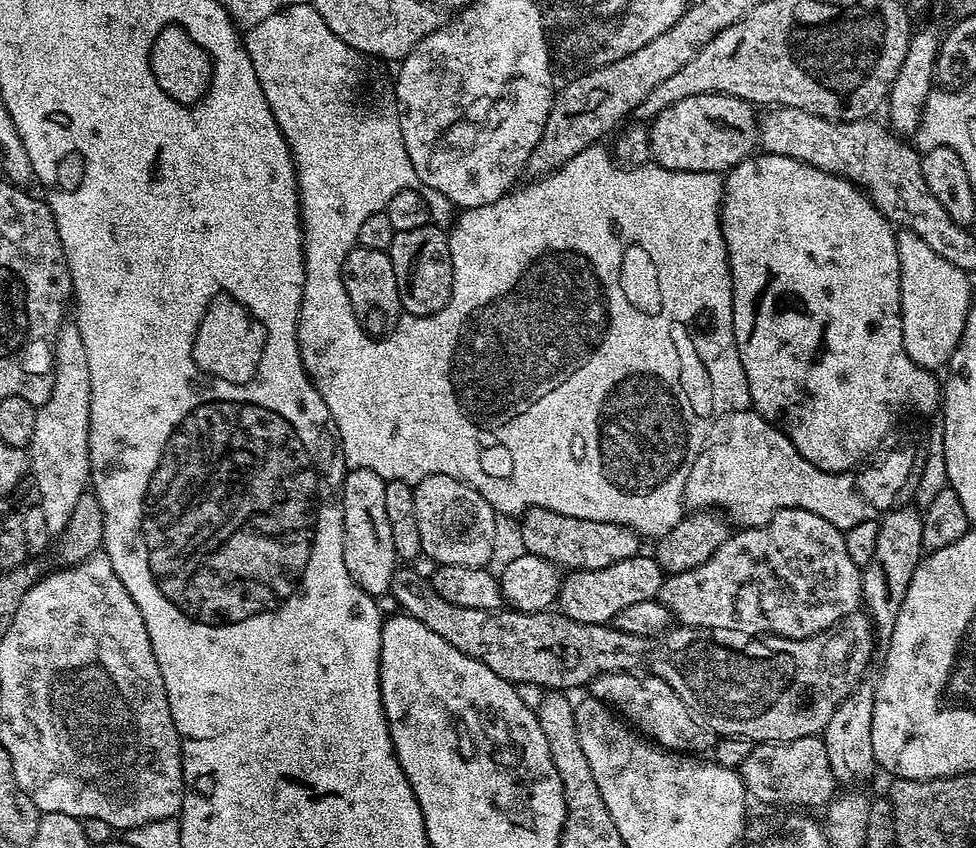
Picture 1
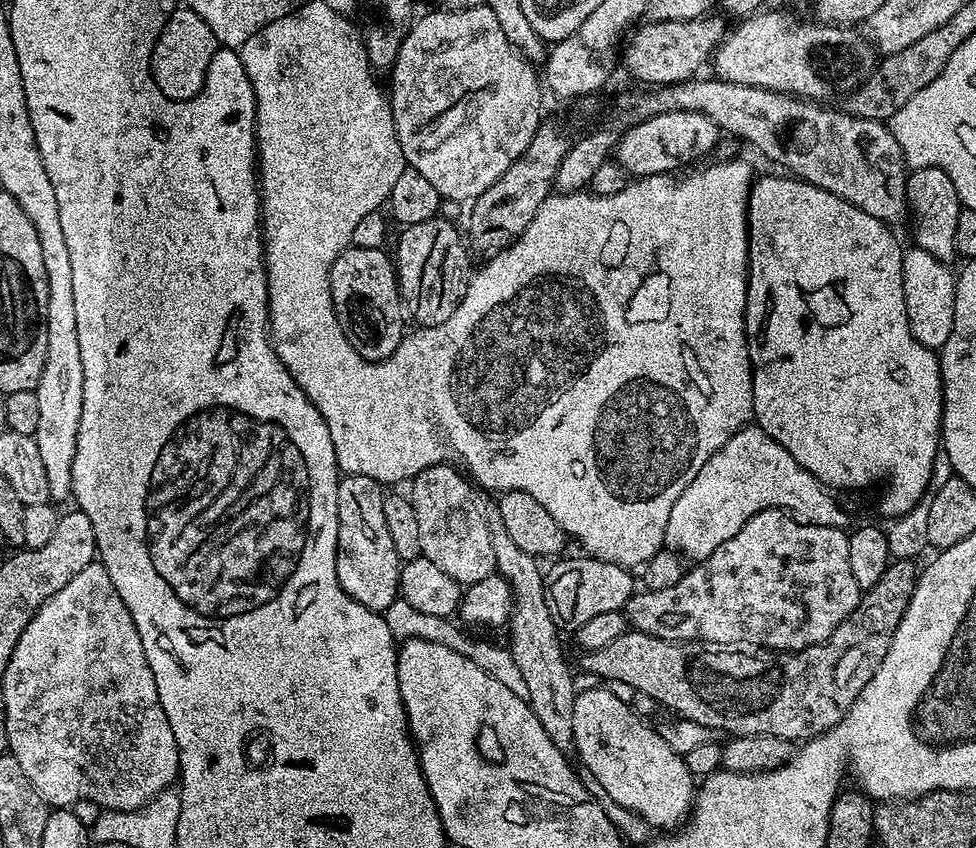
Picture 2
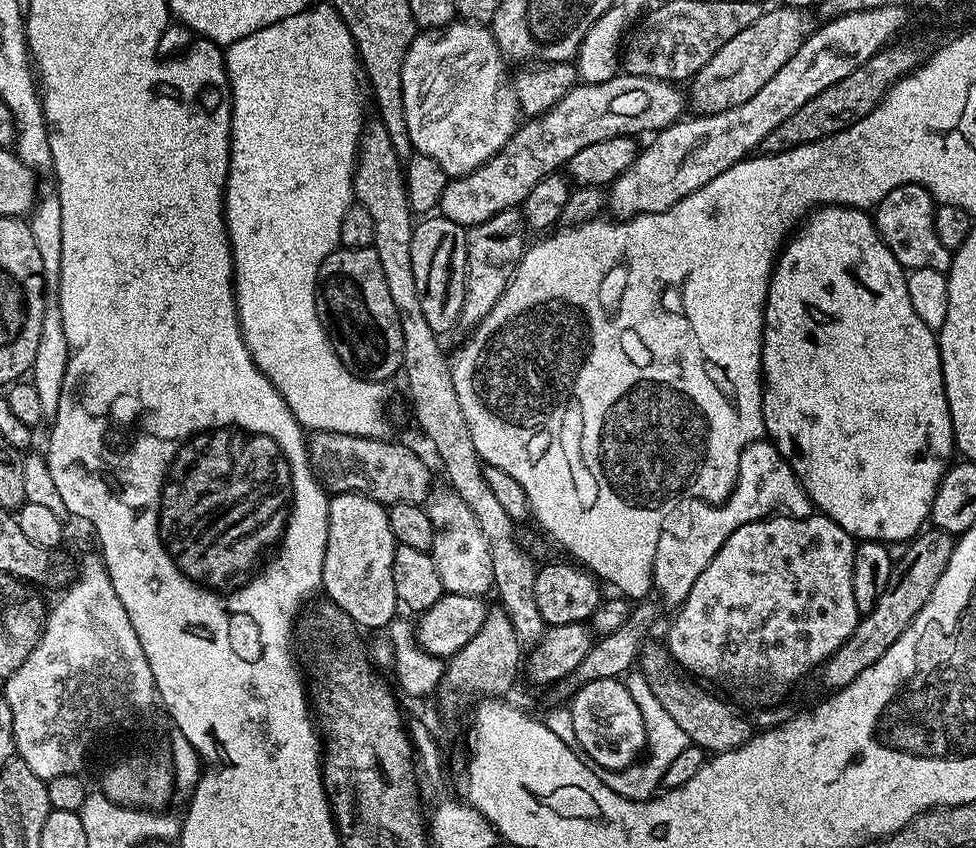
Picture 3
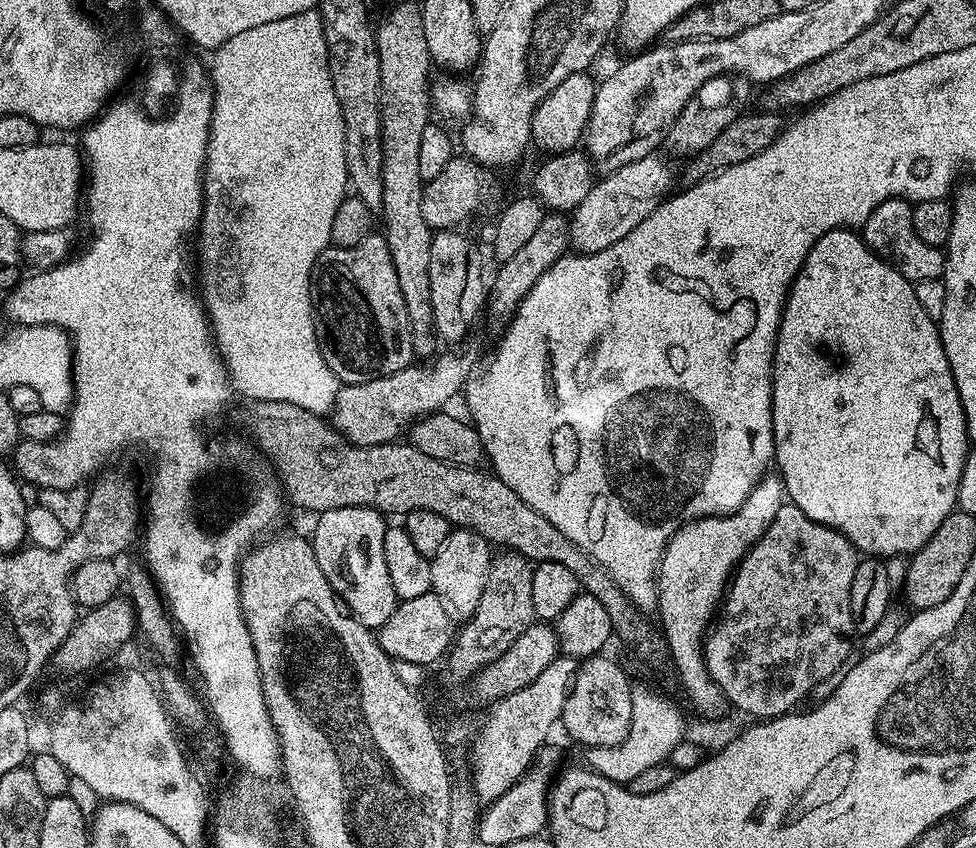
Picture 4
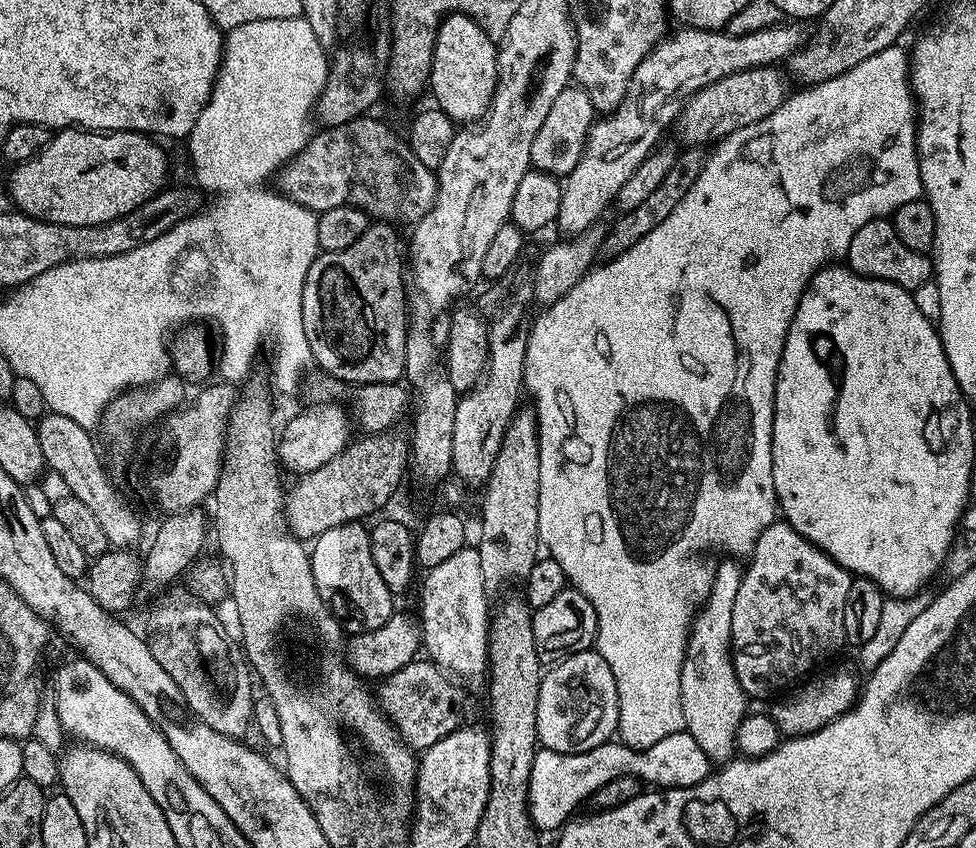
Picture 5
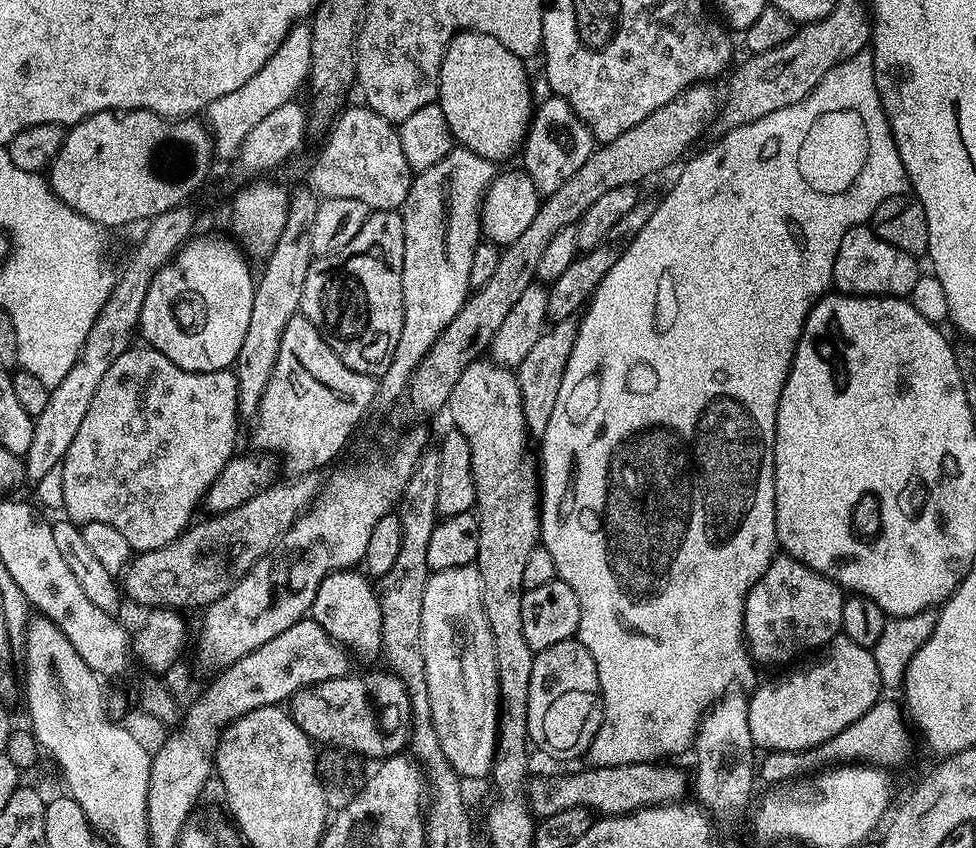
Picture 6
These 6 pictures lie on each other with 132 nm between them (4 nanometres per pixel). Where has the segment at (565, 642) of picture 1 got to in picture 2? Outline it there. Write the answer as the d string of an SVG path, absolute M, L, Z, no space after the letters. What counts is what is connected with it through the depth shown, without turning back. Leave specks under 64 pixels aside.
M893 559L888 565L886 574L882 574L882 578L878 578L878 582L874 582L874 586L867 589L867 591L861 595L858 606L841 622L838 626L838 630L834 630L834 634L830 634L830 638L826 642L815 644L809 648L803 648L801 652L775 652L772 648L760 648L756 644L747 644L746 642L708 644L704 640L663 640L662 638L654 638L645 632L629 630L622 634L622 638L618 638L615 642L608 643L607 646L602 646L600 650L584 652L583 655L581 655L582 658L579 667L590 674L598 674L601 681L612 682L608 680L617 680L620 684L629 684L629 686L633 688L633 693L649 695L650 698L656 700L657 705L659 705L661 709L669 708L670 711L677 712L674 713L677 717L689 720L690 722L701 723L702 726L726 730L732 738L766 734L767 736L777 736L789 742L811 740L814 736L820 736L824 732L828 732L839 720L841 720L841 718L843 718L850 710L850 706L854 706L858 694L862 694L866 682L870 682L870 678L874 678L874 670L878 670L878 666L882 666L882 658L886 658L886 654L894 642L894 634L896 633L898 622L902 622L902 618L906 614L906 606L910 602L910 598L916 589L918 568L915 568L914 565L916 564L913 563L911 559Z

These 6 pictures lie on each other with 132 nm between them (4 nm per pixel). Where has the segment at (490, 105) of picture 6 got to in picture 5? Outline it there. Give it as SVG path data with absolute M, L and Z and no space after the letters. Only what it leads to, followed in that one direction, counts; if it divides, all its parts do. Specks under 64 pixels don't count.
M454 12L447 16L436 35L432 69L428 84L435 107L445 112L457 125L479 121L488 112L498 82L497 41L492 40L469 16Z

